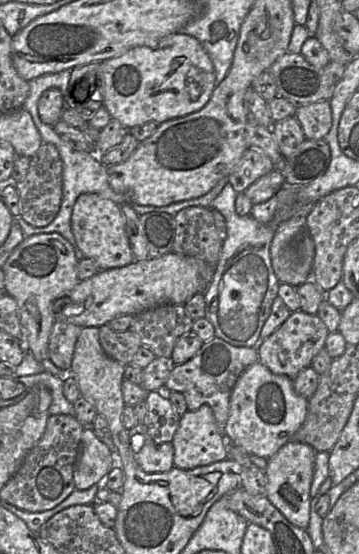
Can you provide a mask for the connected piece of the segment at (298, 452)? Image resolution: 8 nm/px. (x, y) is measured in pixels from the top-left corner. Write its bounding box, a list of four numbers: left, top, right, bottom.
[267,441,316,529]

